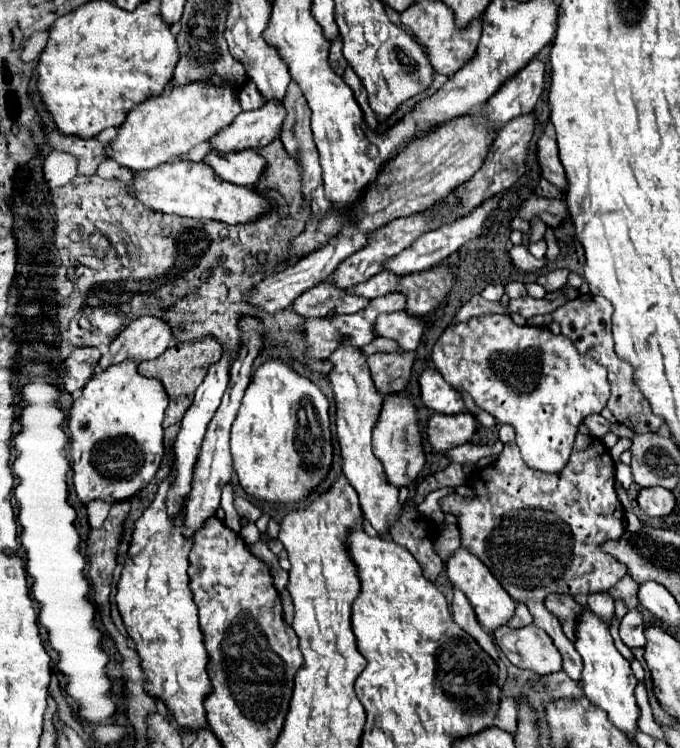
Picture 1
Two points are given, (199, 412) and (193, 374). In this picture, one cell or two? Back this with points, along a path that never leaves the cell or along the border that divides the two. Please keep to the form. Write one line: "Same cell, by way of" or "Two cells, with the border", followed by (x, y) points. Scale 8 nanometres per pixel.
Two cells, with the border (179, 424), (184, 418), (185, 412), (192, 405), (196, 391), (204, 382), (209, 368), (220, 362), (223, 350)

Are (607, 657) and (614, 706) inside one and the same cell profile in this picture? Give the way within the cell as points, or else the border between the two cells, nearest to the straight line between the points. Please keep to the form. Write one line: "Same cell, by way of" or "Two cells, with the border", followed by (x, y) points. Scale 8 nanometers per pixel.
Same cell, by way of (610, 684)

